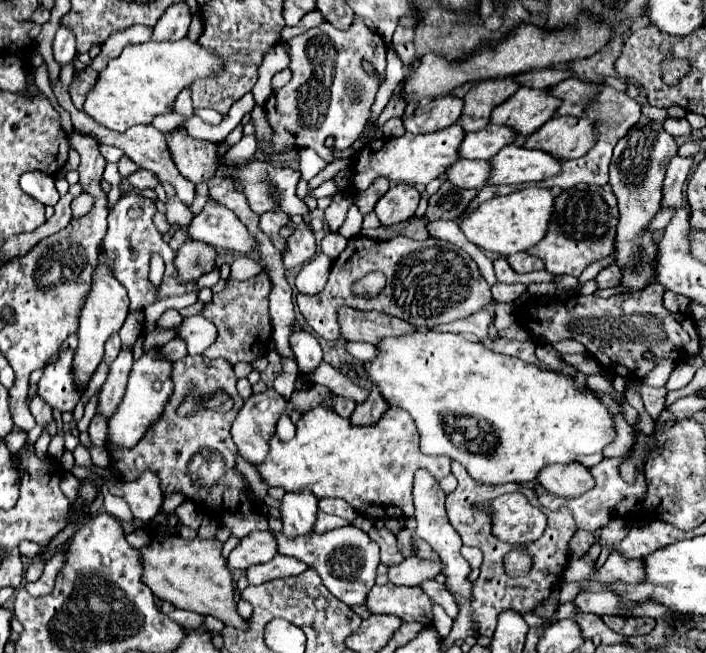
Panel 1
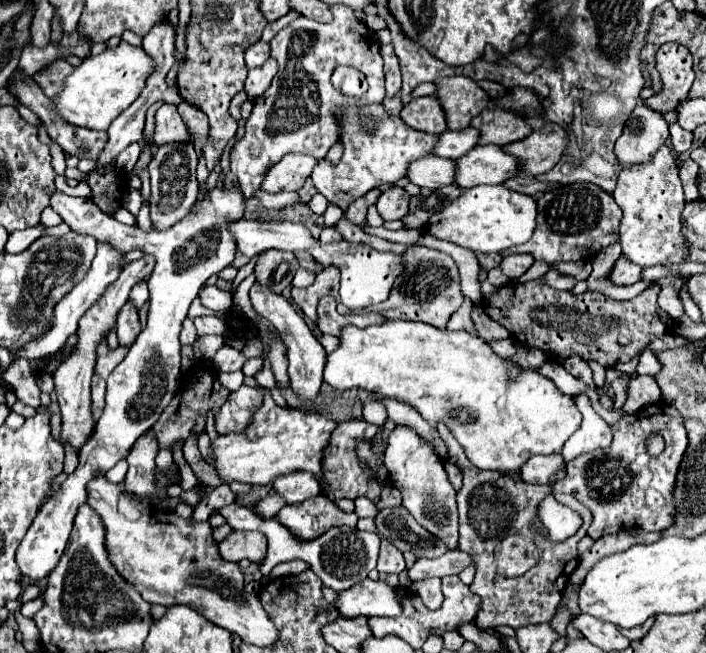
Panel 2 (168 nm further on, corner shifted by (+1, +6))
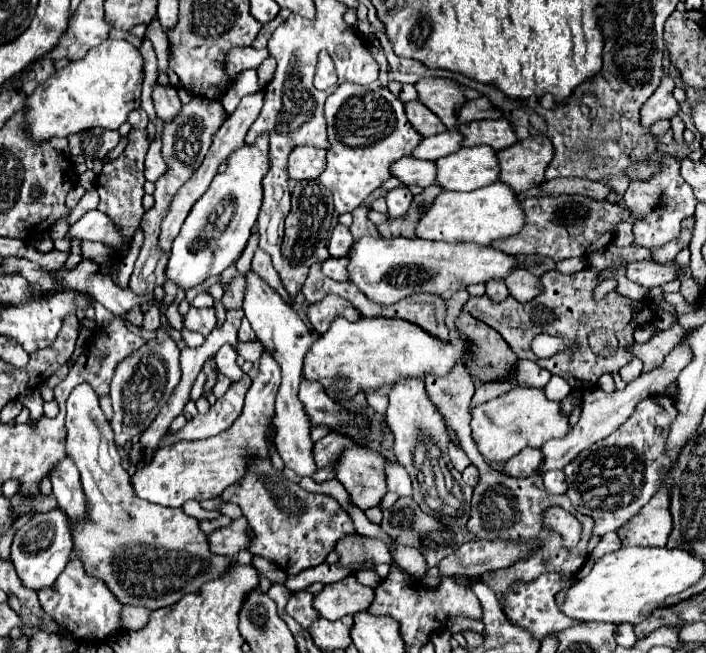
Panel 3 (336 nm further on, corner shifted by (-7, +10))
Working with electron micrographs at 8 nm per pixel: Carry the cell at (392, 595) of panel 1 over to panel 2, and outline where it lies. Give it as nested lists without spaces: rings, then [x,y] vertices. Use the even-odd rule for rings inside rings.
[[[370,580],[354,584],[350,590],[338,592],[336,610],[342,618],[358,618],[358,616],[398,616],[400,594],[396,588],[390,588],[382,580]]]

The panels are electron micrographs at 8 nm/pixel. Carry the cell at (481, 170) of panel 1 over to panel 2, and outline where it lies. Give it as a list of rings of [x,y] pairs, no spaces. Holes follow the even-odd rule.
[[[428,156],[412,162],[408,166],[408,180],[420,188],[442,188],[454,182],[456,174],[456,164],[448,158],[438,158],[438,156]]]

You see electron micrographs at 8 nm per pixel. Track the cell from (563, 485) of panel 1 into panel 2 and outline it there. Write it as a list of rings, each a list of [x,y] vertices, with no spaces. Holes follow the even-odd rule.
[[[548,454],[548,456],[532,456],[524,466],[520,466],[520,478],[524,482],[536,482],[536,484],[550,484],[550,476],[564,466],[564,460],[560,454]]]

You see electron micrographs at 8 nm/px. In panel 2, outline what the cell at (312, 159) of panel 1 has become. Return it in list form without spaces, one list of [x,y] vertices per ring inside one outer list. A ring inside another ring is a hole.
[[[346,106],[338,112],[342,118],[340,142],[344,144],[344,154],[338,164],[320,160],[310,178],[314,188],[330,202],[346,210],[350,202],[364,196],[368,190],[378,188],[380,184],[394,184],[406,176],[406,168],[416,158],[424,158],[432,152],[438,136],[418,132],[406,126],[398,116],[390,116],[384,106]]]

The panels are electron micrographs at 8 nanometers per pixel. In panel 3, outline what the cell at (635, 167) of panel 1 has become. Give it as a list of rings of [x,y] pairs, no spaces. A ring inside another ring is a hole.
[[[662,78],[662,84],[658,86],[656,94],[652,94],[644,102],[640,110],[640,124],[644,130],[650,130],[656,120],[672,118],[674,114],[678,114],[680,106],[672,96],[672,88],[674,88],[674,82],[670,78]]]

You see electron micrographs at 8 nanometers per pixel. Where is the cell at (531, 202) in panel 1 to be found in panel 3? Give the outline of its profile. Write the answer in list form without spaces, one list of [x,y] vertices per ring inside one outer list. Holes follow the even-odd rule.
[[[506,182],[472,190],[472,192],[442,192],[436,204],[420,220],[416,234],[426,240],[444,242],[474,242],[478,246],[490,246],[494,240],[506,240],[516,236],[526,222],[526,212],[520,206],[516,192]]]

